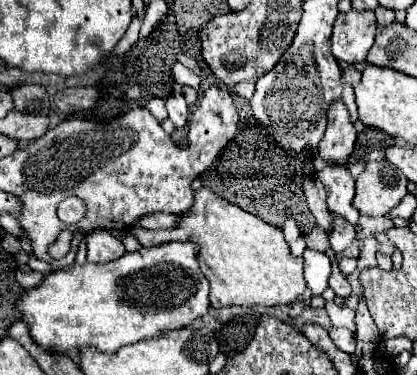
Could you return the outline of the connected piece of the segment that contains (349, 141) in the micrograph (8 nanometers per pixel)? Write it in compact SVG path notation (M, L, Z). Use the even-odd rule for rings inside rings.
M335 98L329 104L327 132L319 142L319 160L315 162L315 170L321 170L325 162L347 164L347 158L355 148L355 140L357 130L351 124L349 110L343 98Z

